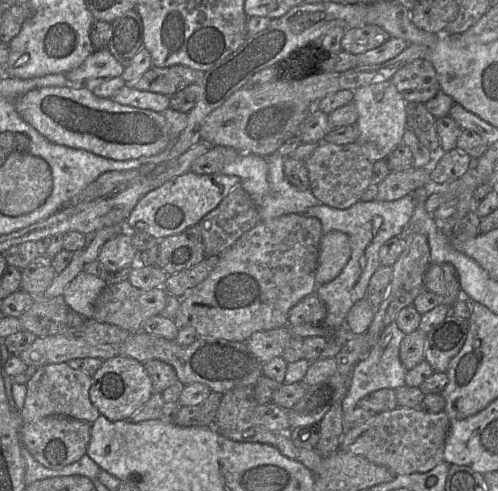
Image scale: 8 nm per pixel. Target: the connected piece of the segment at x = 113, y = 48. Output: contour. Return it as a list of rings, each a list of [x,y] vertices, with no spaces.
[[[134,8],[111,24],[112,37],[106,49],[126,68],[144,47],[141,16]]]

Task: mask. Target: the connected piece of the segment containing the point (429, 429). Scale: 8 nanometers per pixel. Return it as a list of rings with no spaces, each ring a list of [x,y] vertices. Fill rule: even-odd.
[[[397,407],[377,413],[366,423],[346,429],[339,449],[360,455],[368,461],[386,467],[396,475],[425,473],[444,461],[444,449],[451,420],[445,411],[425,413],[418,408]]]

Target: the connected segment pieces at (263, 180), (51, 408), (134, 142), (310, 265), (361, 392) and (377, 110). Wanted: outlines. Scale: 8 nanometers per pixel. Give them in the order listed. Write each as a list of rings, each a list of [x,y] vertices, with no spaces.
[[[240,154],[233,162],[224,166],[220,173],[236,175],[240,178],[240,186],[250,195],[258,206],[269,190],[268,163],[265,157],[254,154]]]
[[[66,362],[38,367],[25,385],[27,393],[24,406],[20,411],[25,423],[58,415],[92,424],[101,415],[89,397],[92,376],[81,370],[73,369]]]
[[[86,87],[36,88],[16,98],[14,105],[23,120],[47,140],[114,160],[153,156],[168,149],[176,141],[163,113],[98,97]]]
[[[291,213],[260,221],[219,256],[216,267],[203,282],[181,298],[175,321],[179,326],[194,327],[199,337],[238,342],[246,342],[255,332],[288,325],[289,311],[315,292],[315,273],[322,235],[320,220],[304,214]]]
[[[391,322],[383,329],[369,354],[354,367],[349,389],[342,399],[343,414],[353,411],[358,407],[358,402],[372,392],[384,388],[395,390],[405,386],[407,370],[399,358],[400,344],[405,335],[395,322]]]
[[[390,80],[362,86],[352,91],[353,103],[358,113],[358,143],[372,162],[385,159],[402,143],[406,129],[406,101]]]

